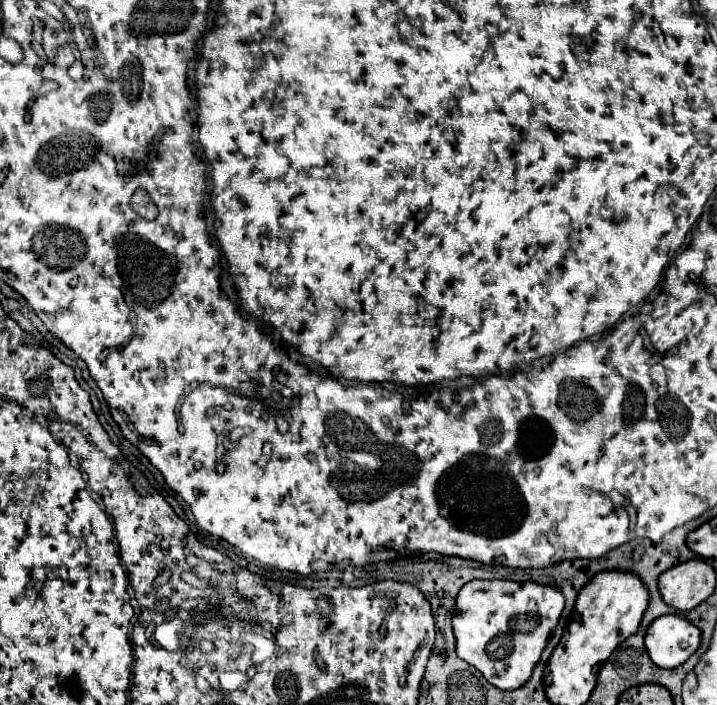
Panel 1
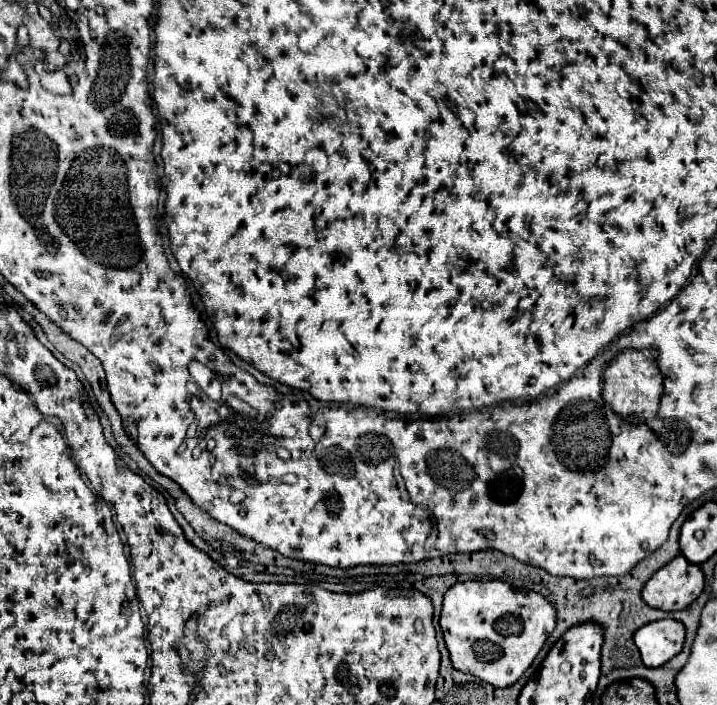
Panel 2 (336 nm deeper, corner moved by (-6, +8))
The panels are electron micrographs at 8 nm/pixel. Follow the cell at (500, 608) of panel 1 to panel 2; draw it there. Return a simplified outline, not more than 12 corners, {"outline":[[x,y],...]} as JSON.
{"outline":[[499,579],[447,589],[455,669],[509,687],[557,609]]}

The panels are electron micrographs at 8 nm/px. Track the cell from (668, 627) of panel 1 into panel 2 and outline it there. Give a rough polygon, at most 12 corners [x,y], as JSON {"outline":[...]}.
{"outline":[[675,619],[651,621],[635,631],[647,667],[681,653],[685,627]]}

